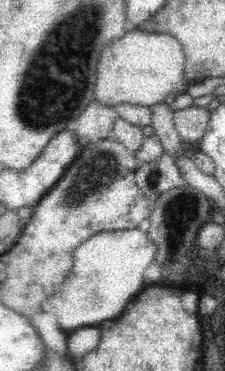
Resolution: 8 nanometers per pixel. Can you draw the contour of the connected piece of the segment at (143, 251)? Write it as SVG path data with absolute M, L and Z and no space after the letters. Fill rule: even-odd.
M139 229L128 230L111 230L108 233L100 233L96 237L92 237L88 243L80 243L73 250L72 277L61 283L53 294L44 299L41 311L46 313L54 313L56 319L60 321L60 327L64 331L68 329L78 329L81 327L94 327L98 325L98 321L108 321L112 317L118 317L120 313L127 307L128 301L135 299L145 287L144 271L155 260L157 252L156 244L147 237L146 232Z

